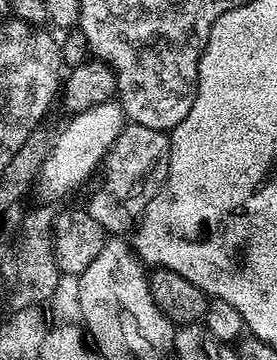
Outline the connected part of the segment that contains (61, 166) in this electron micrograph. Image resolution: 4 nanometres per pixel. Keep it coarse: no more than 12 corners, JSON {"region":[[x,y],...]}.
{"region":[[117,101],[71,114],[37,190],[64,198],[103,166],[128,122]]}

